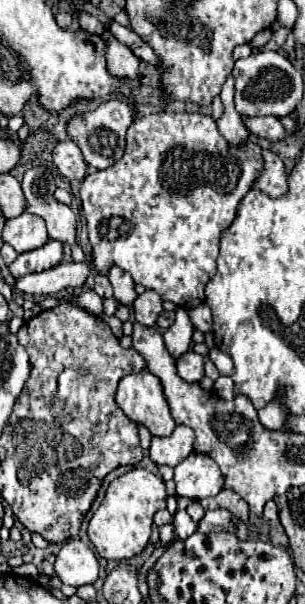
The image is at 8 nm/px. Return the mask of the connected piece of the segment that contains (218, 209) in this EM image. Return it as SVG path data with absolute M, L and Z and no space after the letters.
M156 112L156 114L148 114L148 116L142 116L138 120L134 120L130 124L130 132L126 134L126 152L122 156L122 160L114 160L114 164L110 168L104 168L104 170L94 170L90 172L84 182L82 182L82 188L80 188L80 198L82 198L82 204L84 204L84 214L86 214L86 220L88 220L88 234L90 234L90 244L92 244L92 264L86 266L86 264L80 264L80 266L64 266L58 264L50 270L44 270L40 274L28 274L20 280L16 280L16 288L20 292L26 292L26 294L32 294L32 296L44 296L44 294L54 294L54 292L60 292L68 286L76 288L76 286L82 286L86 276L92 272L92 268L100 270L106 274L106 270L116 264L120 266L122 270L126 270L132 280L136 284L142 284L144 288L148 290L154 290L160 294L162 300L170 300L174 304L178 304L180 308L196 308L198 304L204 302L204 286L206 282L216 274L216 258L218 258L218 246L220 246L220 234L226 226L230 226L230 222L234 220L236 216L236 206L238 202L244 198L244 194L252 188L252 182L258 178L258 172L262 170L262 154L260 154L260 146L252 140L248 140L246 144L242 146L230 146L222 136L220 132L210 132L210 116L204 116L204 114L188 114L188 112Z

